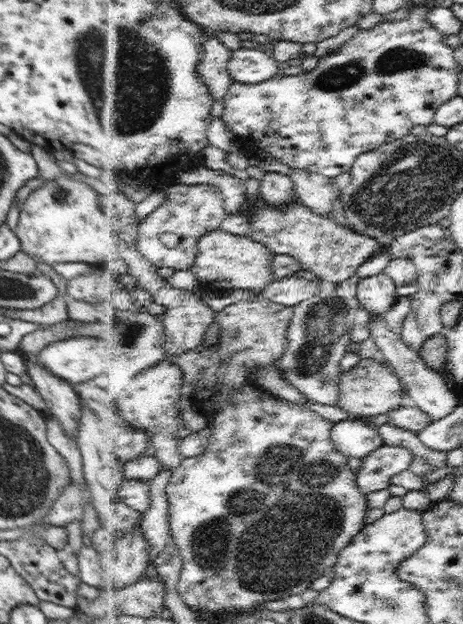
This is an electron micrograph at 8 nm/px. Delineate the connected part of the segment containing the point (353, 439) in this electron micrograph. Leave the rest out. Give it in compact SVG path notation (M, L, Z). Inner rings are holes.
M350 418L344 422L336 423L335 430L332 432L335 446L349 459L366 459L374 455L380 448L387 445L384 435L380 433L379 427L364 419Z

